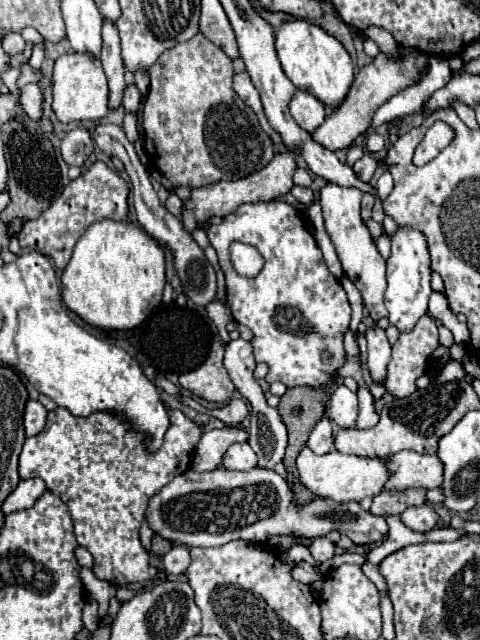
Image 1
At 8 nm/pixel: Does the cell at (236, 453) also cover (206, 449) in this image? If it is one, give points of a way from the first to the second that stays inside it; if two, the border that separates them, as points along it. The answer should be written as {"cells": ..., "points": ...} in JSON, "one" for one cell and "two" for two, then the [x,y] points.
{"cells":"two","points":[[221,466],[223,456],[225,455],[227,448],[229,448],[231,444],[248,442]]}

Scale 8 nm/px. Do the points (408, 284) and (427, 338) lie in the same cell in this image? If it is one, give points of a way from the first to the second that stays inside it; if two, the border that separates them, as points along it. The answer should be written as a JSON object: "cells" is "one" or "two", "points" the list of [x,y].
{"cells":"two","points":[[400,332],[411,331],[415,327],[415,324],[417,324],[417,322],[419,321],[419,318],[428,313]]}

